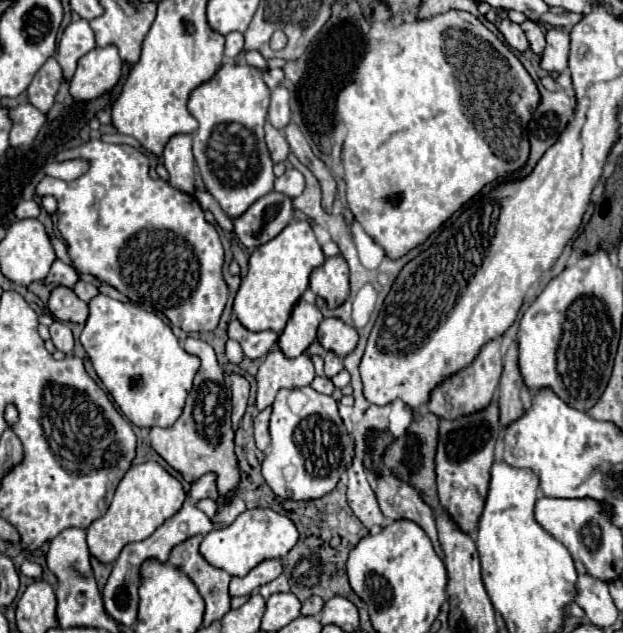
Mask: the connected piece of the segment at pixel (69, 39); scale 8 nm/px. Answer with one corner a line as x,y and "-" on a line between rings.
80,18
76,22
70,22
60,38
58,50
56,50
56,58
64,70
64,78
70,80
70,76
74,74
74,68
78,64
78,58
82,58
86,52
90,52
90,48
94,48
94,32
88,26
88,20

